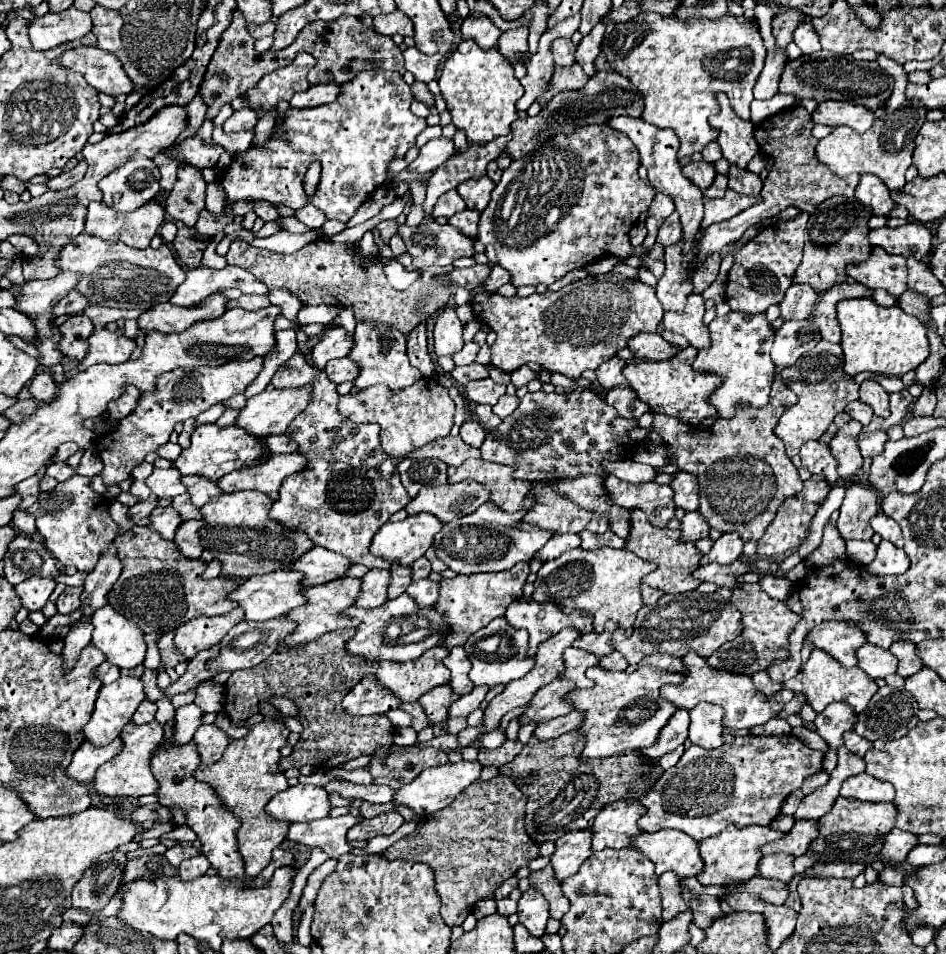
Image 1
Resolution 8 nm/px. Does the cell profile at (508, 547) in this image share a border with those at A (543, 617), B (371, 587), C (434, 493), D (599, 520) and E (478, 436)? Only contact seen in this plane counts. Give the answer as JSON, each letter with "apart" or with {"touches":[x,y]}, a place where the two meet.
{"A":"apart","B":"apart","C":{"touches":[467,513]},"D":{"touches":[536,525]},"E":"apart"}

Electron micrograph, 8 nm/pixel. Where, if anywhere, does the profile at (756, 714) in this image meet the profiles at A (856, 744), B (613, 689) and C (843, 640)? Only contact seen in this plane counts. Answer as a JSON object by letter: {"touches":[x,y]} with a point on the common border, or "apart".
{"A":"apart","B":{"touches":[671,684]},"C":"apart"}

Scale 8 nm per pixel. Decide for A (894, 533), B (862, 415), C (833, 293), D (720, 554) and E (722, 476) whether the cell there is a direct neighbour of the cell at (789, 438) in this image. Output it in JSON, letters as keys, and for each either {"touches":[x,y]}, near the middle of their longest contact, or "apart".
{"A":"apart","B":{"touches":[849,403]},"C":{"touches":[830,342]},"D":"apart","E":{"touches":[783,413]}}

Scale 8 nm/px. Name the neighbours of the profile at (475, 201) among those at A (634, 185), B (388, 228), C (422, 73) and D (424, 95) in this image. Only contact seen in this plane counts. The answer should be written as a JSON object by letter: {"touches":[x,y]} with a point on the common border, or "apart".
{"A":{"touches":[490,199]},"B":"apart","C":"apart","D":"apart"}

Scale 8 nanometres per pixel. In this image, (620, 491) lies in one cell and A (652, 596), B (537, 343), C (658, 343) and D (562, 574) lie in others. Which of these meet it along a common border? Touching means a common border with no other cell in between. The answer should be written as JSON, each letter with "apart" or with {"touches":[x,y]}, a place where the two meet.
{"A":"apart","B":"apart","C":"apart","D":"apart"}

